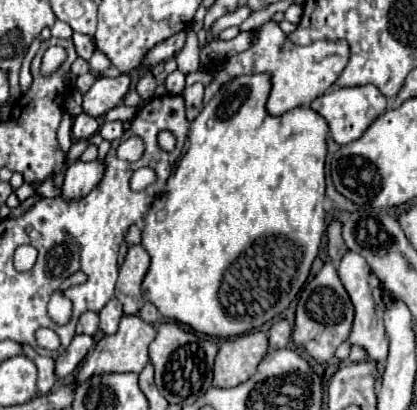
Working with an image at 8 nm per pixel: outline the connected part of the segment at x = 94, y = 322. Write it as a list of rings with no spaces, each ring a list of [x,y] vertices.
[[[94,311],[82,313],[78,319],[78,325],[76,325],[76,333],[96,335],[96,331],[98,331],[98,313],[94,313]]]

